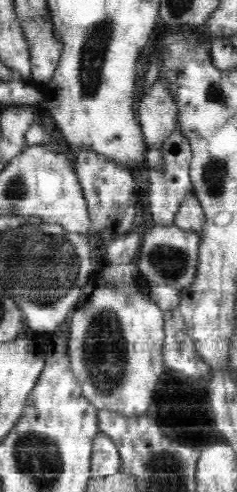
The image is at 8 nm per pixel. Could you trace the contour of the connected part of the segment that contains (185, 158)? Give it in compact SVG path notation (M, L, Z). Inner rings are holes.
M181 130L170 133L167 141L160 147L163 152L163 167L149 167L149 202L154 225L173 225L178 207L183 198L194 193L191 189L190 161L191 148L189 140L181 134Z

